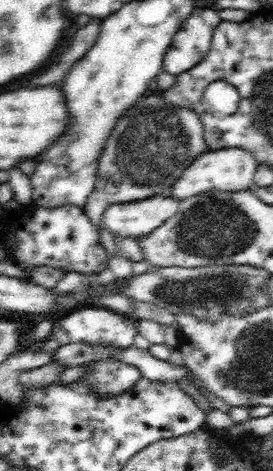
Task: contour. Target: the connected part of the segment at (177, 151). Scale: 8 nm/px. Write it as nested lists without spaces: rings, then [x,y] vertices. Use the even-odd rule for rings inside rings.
[[[152,94],[138,99],[134,109],[126,113],[118,125],[114,125],[105,141],[96,161],[93,190],[82,207],[97,230],[100,226],[104,227],[103,213],[112,203],[130,203],[154,195],[172,196],[172,187],[184,169],[188,169],[198,155],[209,151],[201,115],[192,109],[166,102],[163,96]]]

